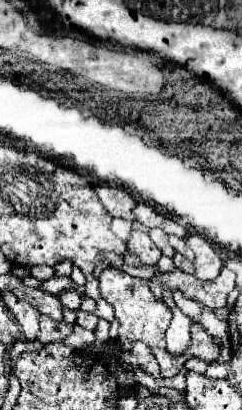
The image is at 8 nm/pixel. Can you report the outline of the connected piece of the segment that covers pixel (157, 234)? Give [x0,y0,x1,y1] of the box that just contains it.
[149,228,175,256]

